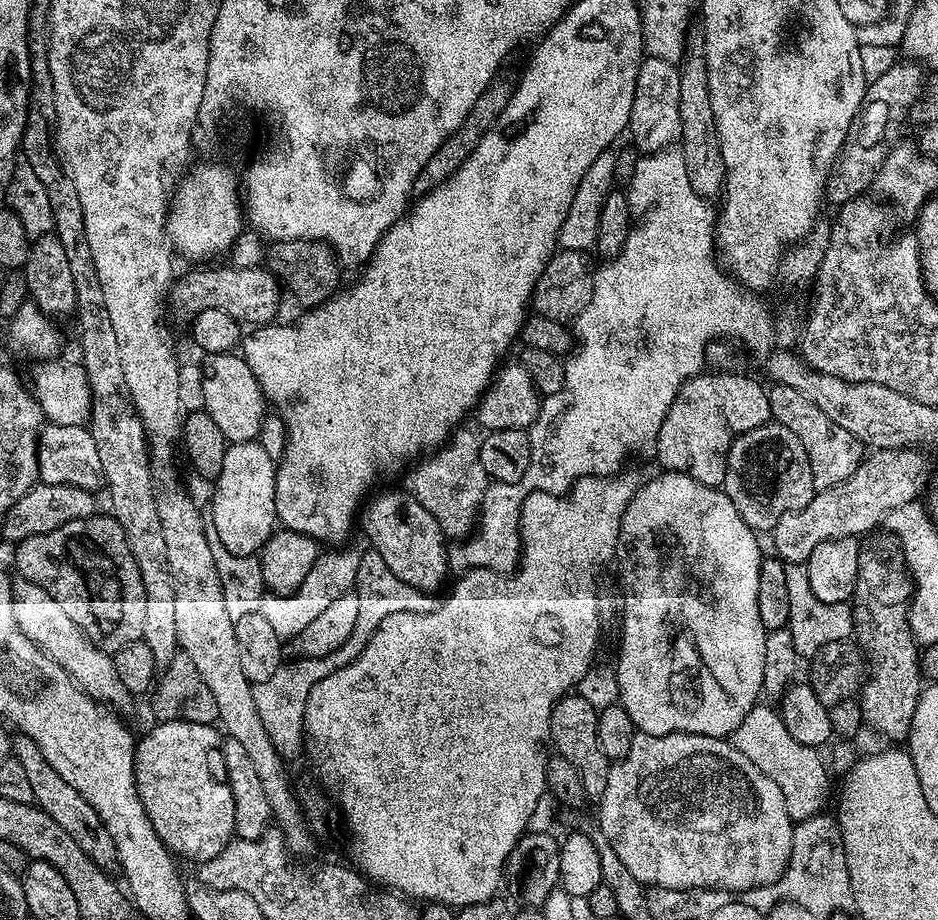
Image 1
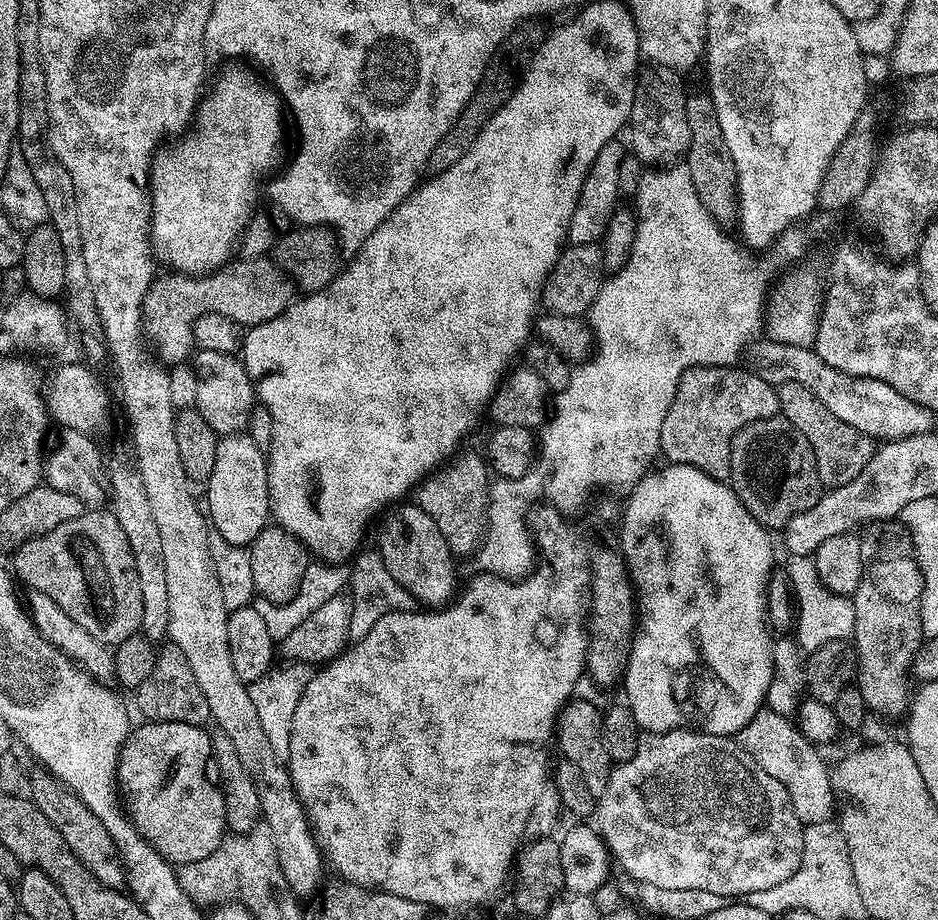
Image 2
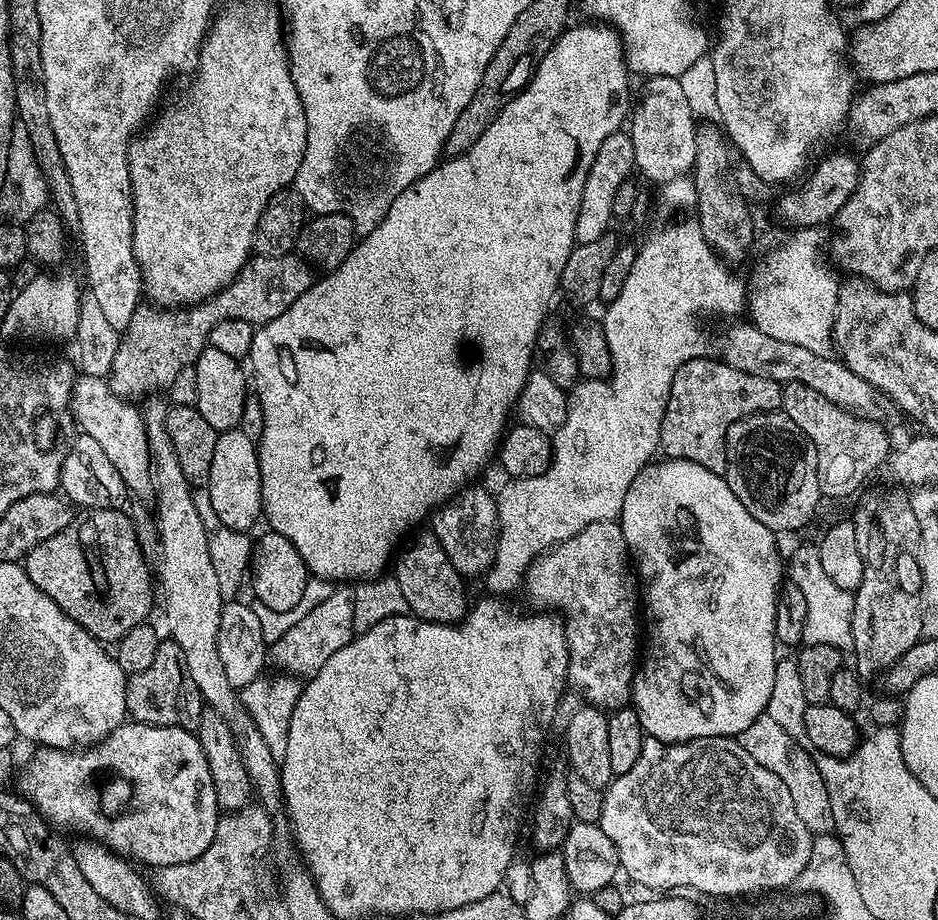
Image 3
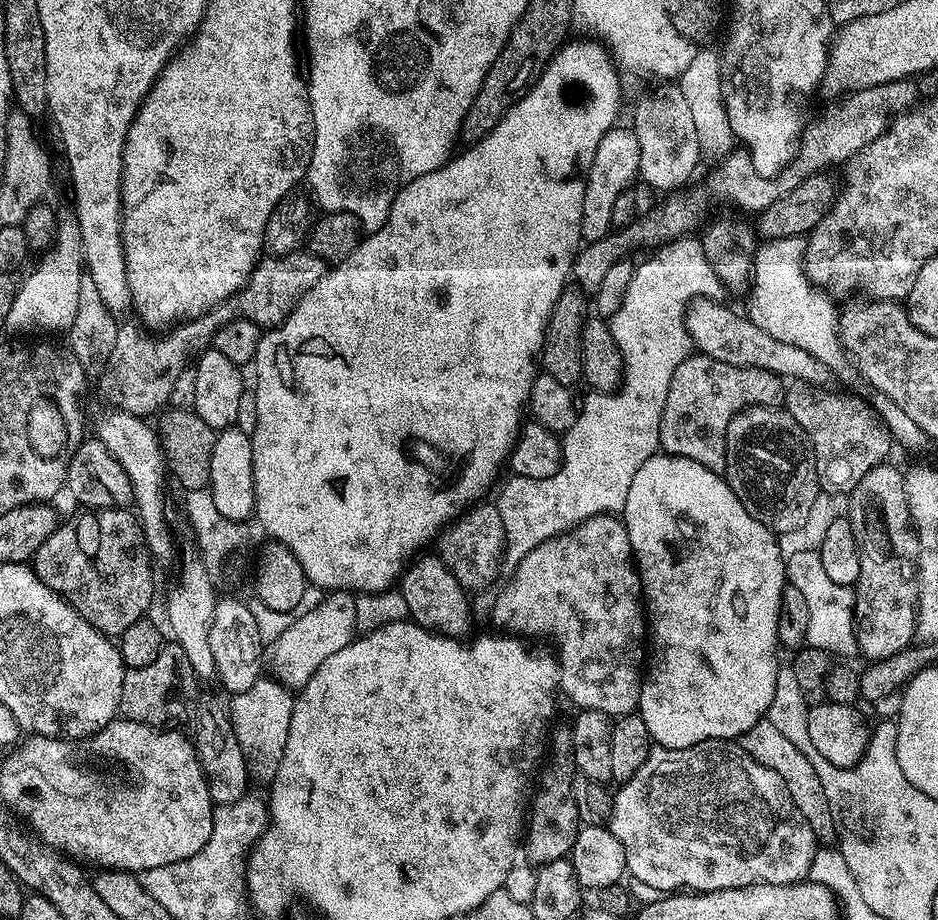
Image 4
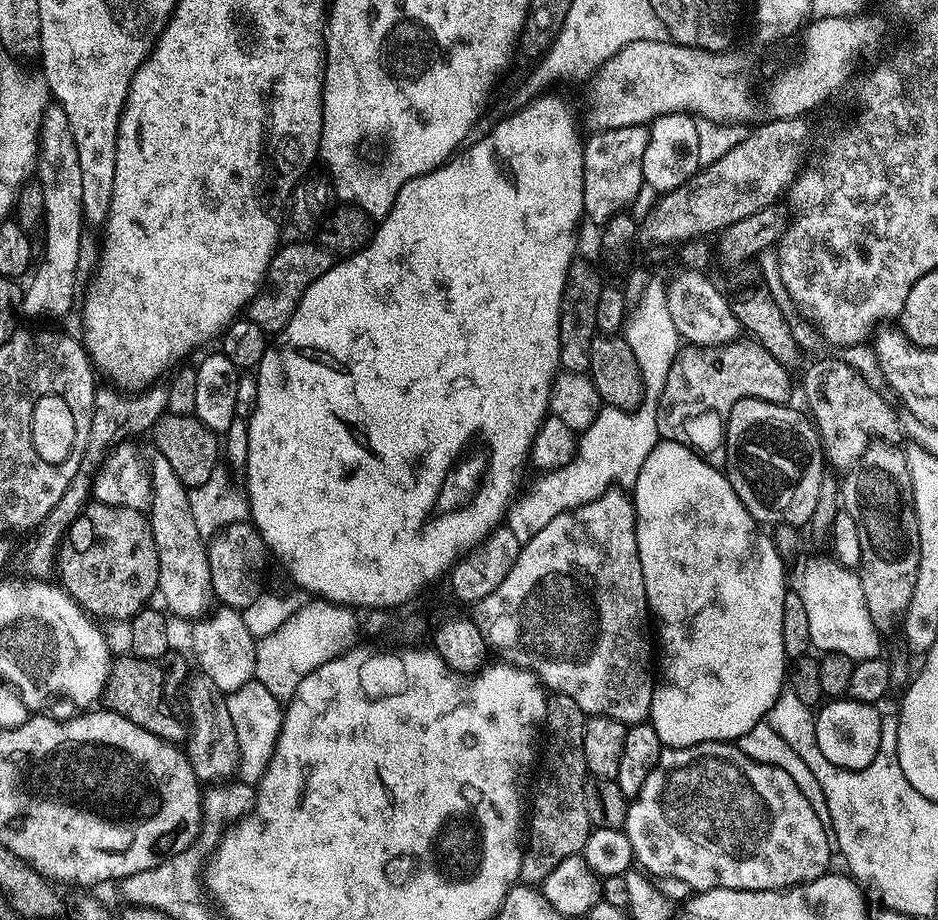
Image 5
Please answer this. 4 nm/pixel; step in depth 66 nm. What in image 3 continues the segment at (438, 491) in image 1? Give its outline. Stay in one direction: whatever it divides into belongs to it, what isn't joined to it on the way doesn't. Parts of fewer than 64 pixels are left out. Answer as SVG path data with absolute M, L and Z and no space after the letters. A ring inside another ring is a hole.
M469 486L462 489L457 496L452 497L447 504L436 509L431 517L431 531L436 537L436 541L446 550L446 558L458 570L458 574L465 578L471 576L483 577L491 569L492 560L496 557L496 533L498 531L498 514L496 513L496 496L488 493L484 488Z

